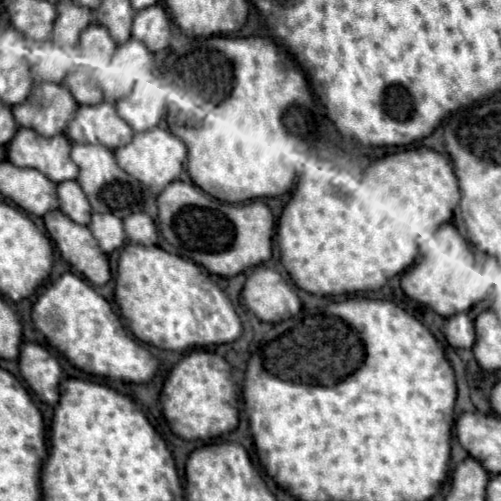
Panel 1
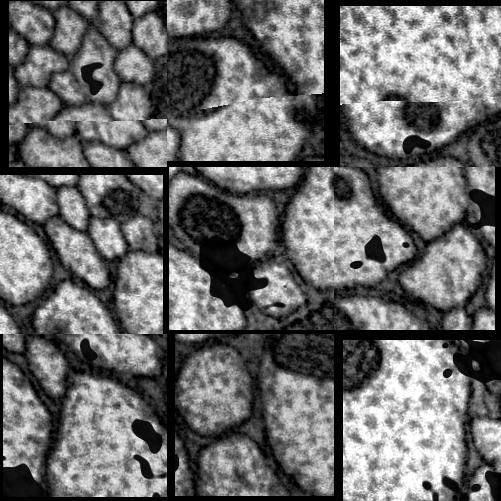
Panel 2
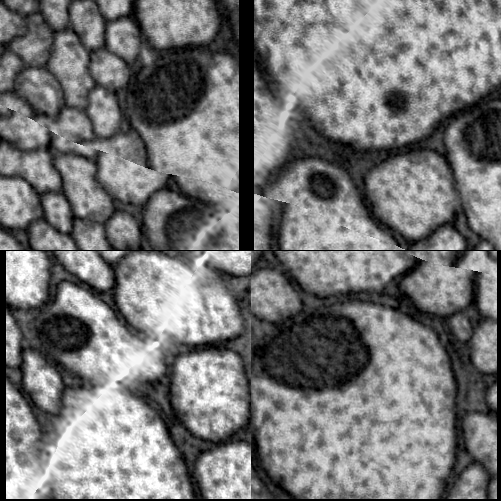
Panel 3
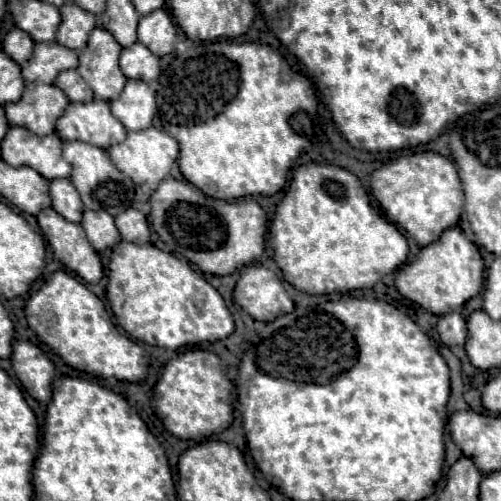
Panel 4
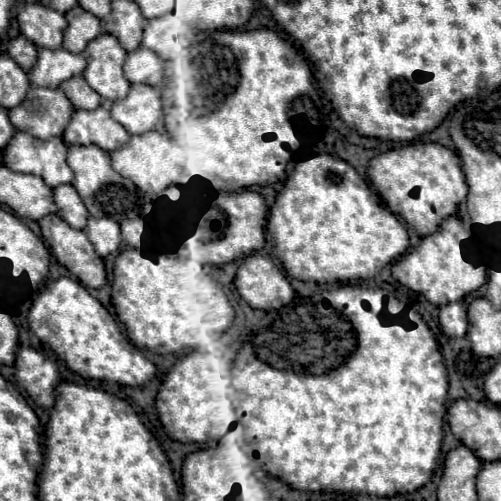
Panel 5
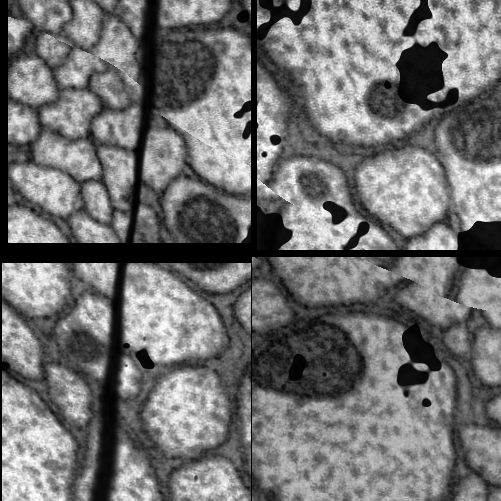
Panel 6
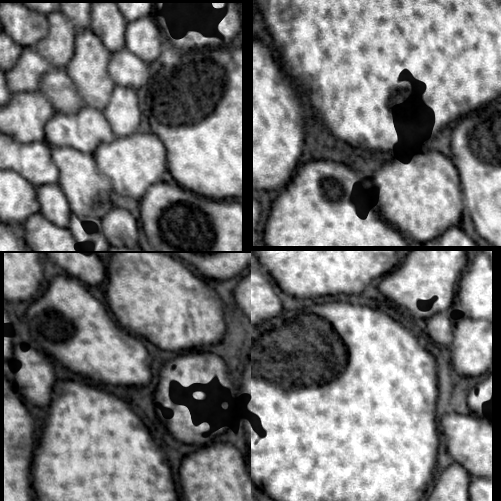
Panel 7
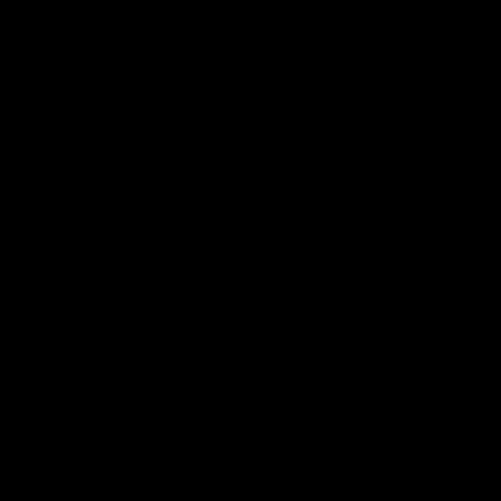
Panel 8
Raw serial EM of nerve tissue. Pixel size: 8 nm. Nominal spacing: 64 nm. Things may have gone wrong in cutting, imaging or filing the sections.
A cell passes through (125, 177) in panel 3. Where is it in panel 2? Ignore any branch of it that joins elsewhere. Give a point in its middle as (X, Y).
(166, 156)

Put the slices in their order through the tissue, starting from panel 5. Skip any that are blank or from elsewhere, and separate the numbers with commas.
5, 1, 4, 2, 6, 7, 3

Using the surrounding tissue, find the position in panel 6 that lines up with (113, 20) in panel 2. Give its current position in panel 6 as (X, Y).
(135, 7)

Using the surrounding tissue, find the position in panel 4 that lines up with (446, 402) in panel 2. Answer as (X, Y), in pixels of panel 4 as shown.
(425, 397)

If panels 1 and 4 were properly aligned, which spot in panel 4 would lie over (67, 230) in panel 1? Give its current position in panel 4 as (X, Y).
(61, 227)

